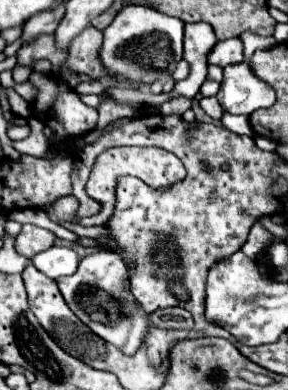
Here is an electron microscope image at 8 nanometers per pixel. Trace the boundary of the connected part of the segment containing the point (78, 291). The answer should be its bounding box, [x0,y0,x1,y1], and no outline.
[56,250,194,354]

